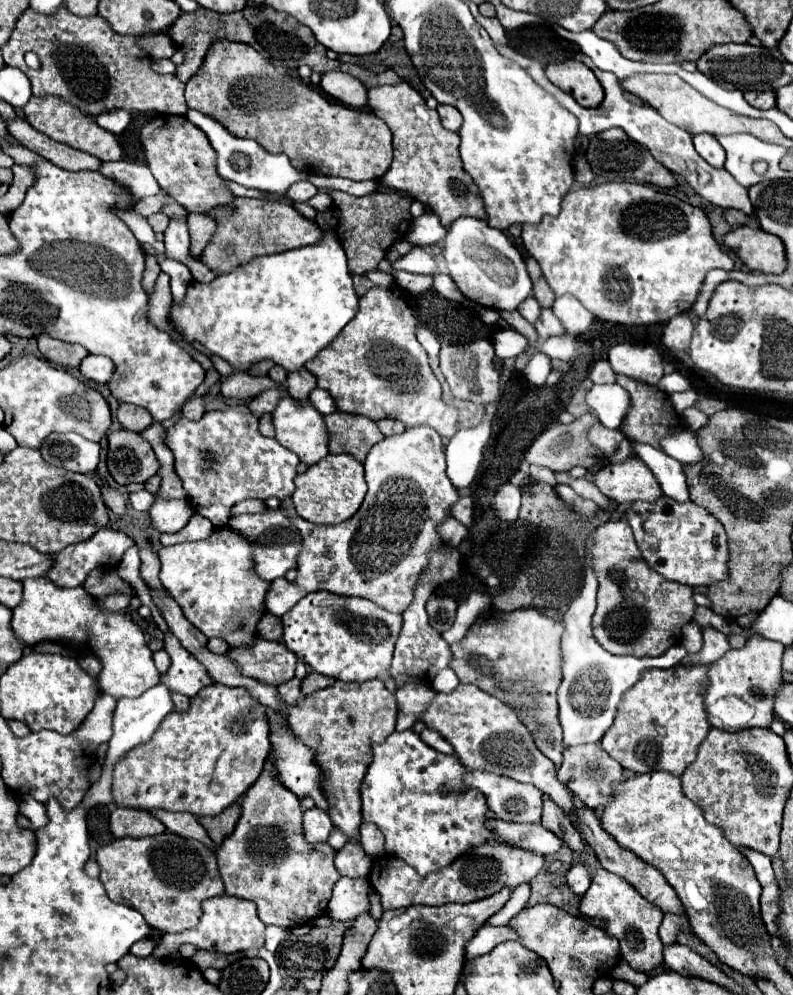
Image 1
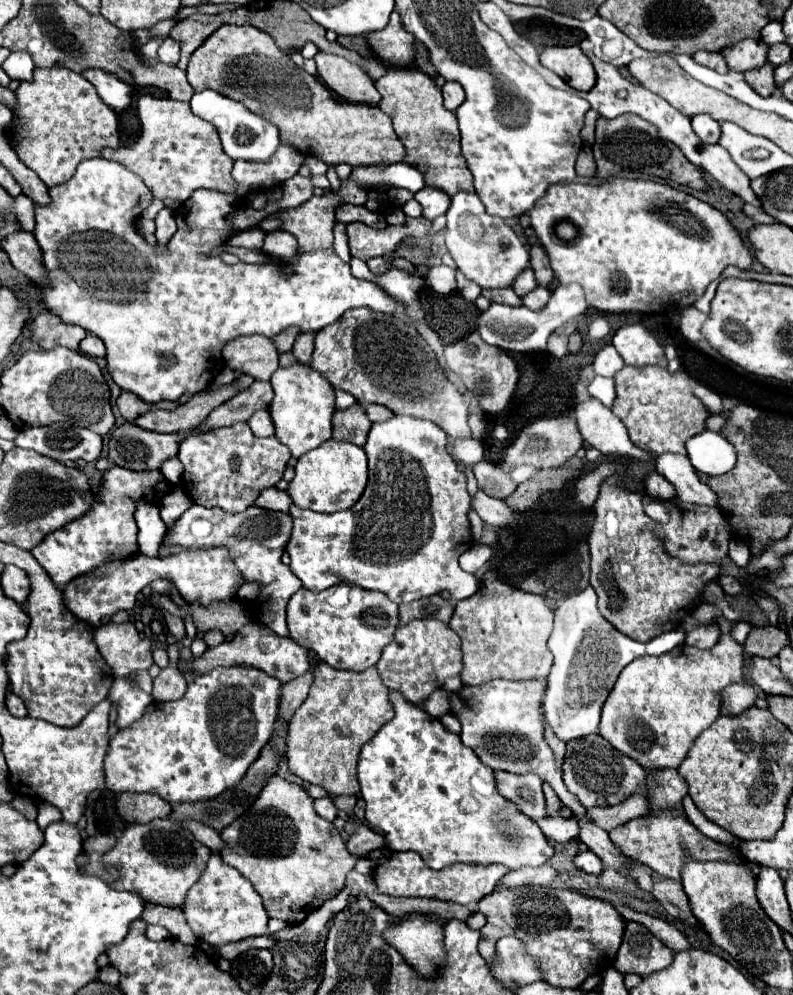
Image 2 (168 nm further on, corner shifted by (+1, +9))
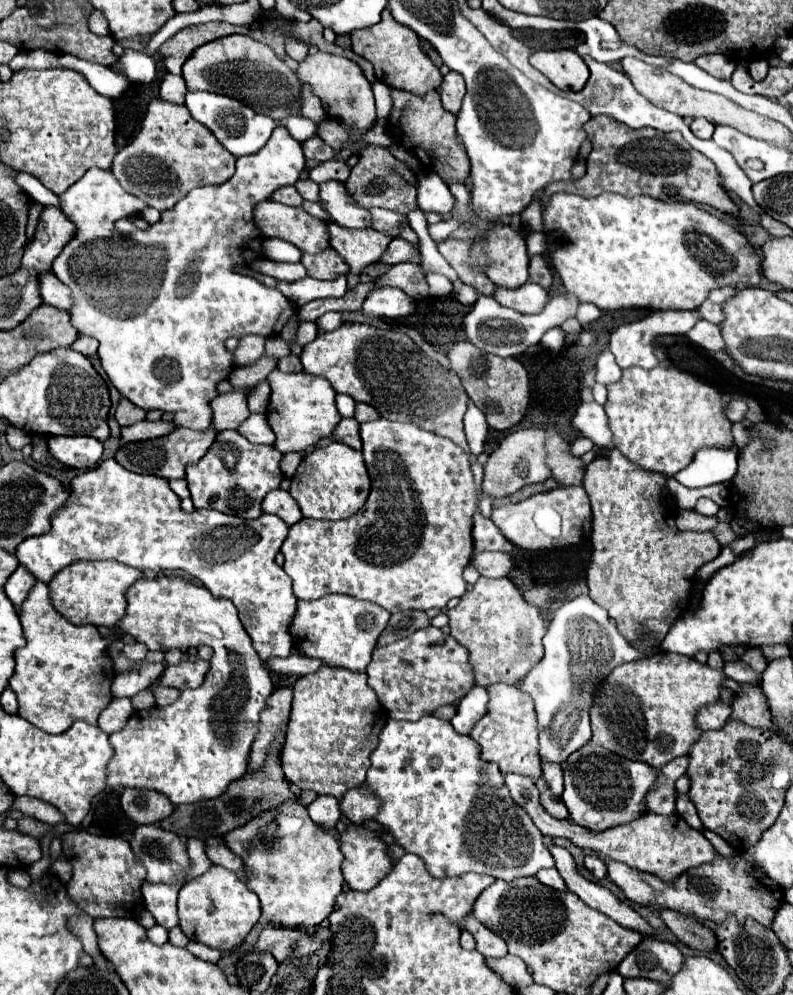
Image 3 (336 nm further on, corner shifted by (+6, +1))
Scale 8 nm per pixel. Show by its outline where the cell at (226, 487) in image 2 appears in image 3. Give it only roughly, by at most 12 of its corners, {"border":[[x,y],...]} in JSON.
{"border":[[220,432],[186,468],[194,506],[258,518],[284,478],[274,446]]}

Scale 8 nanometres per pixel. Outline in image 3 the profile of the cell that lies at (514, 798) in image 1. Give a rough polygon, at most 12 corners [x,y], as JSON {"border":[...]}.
{"border":[[506,774],[544,836],[562,836],[662,880],[716,856],[678,814],[604,832],[550,816],[532,778]]}

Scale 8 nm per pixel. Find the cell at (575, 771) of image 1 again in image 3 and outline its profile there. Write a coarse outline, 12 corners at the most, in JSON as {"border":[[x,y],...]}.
{"border":[[586,744],[562,764],[570,820],[640,818],[658,770]]}

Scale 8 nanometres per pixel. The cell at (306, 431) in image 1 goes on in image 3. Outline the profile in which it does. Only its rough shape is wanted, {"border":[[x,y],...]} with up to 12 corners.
{"border":[[270,372],[268,422],[282,452],[332,436],[334,388],[308,372]]}

